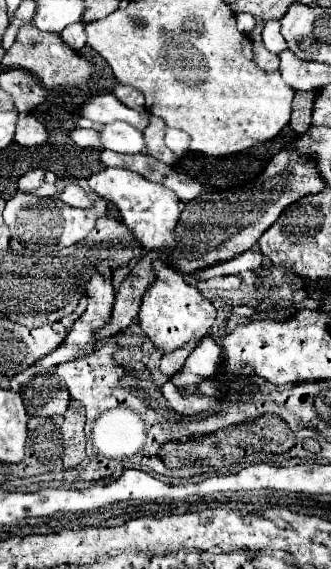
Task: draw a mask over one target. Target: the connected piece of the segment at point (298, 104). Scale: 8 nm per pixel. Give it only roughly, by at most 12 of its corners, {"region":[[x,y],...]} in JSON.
{"region":[[297,92],[291,128],[301,136],[311,130],[315,92]]}

